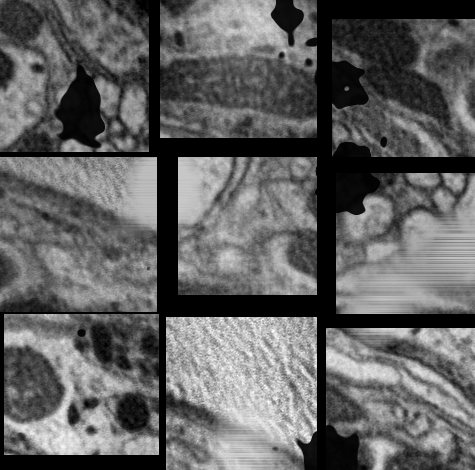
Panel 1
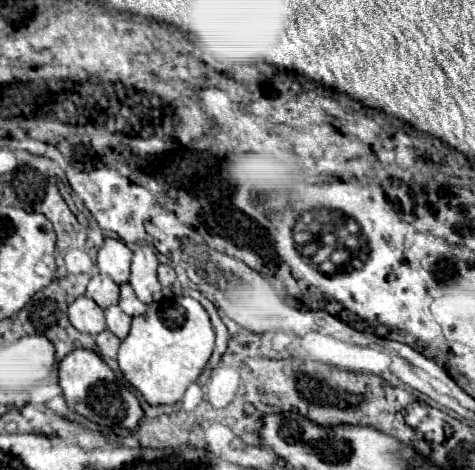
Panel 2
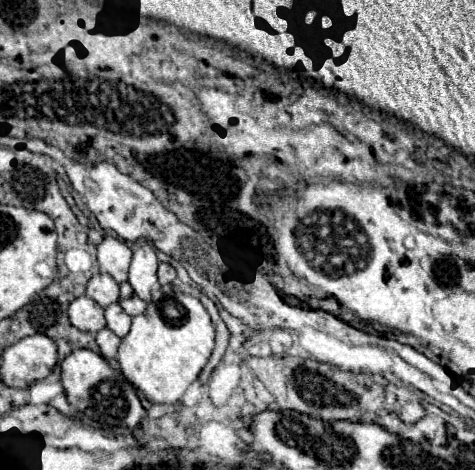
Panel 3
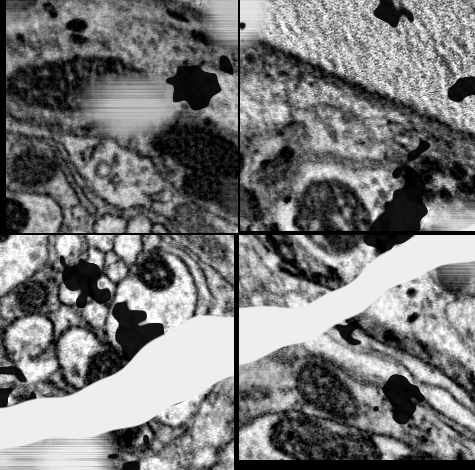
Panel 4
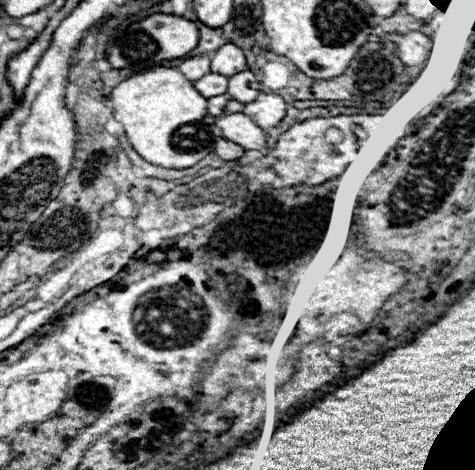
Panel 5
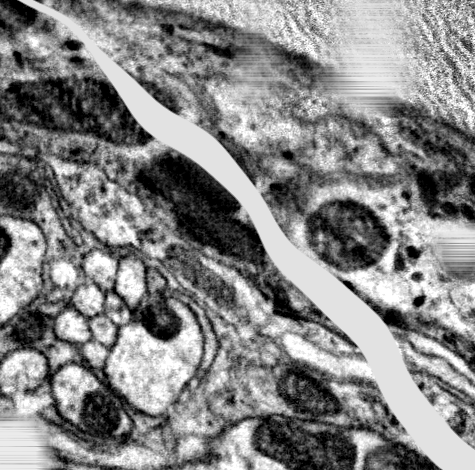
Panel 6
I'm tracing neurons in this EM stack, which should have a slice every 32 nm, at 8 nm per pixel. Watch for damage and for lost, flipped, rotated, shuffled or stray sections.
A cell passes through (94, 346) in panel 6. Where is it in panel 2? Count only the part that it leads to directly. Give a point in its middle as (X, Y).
(108, 344)

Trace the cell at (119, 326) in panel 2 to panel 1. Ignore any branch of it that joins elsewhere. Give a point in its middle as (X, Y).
(454, 180)

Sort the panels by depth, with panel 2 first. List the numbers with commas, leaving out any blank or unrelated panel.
2, 3, 1, 6, 4, 5

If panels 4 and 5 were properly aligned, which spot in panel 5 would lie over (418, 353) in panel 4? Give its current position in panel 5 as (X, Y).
(46, 326)

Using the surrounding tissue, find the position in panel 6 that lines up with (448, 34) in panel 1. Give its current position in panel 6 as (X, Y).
(280, 167)

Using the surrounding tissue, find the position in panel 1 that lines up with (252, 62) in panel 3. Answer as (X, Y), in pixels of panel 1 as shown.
(92, 217)

